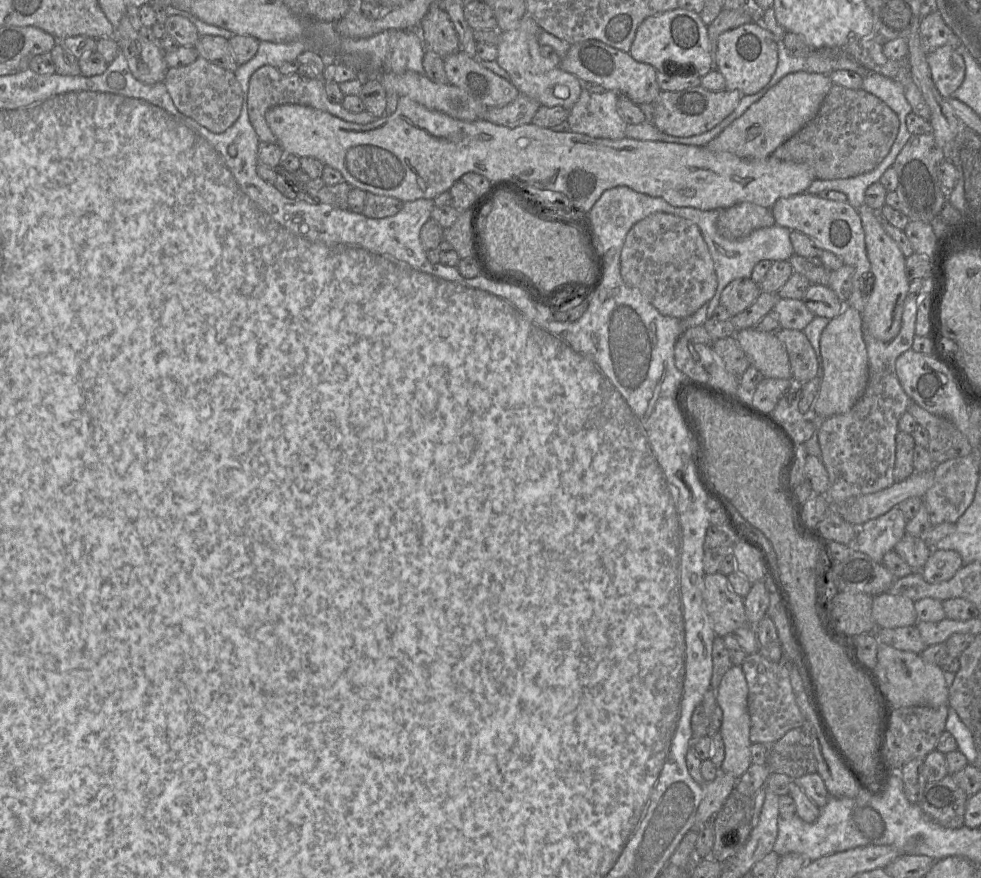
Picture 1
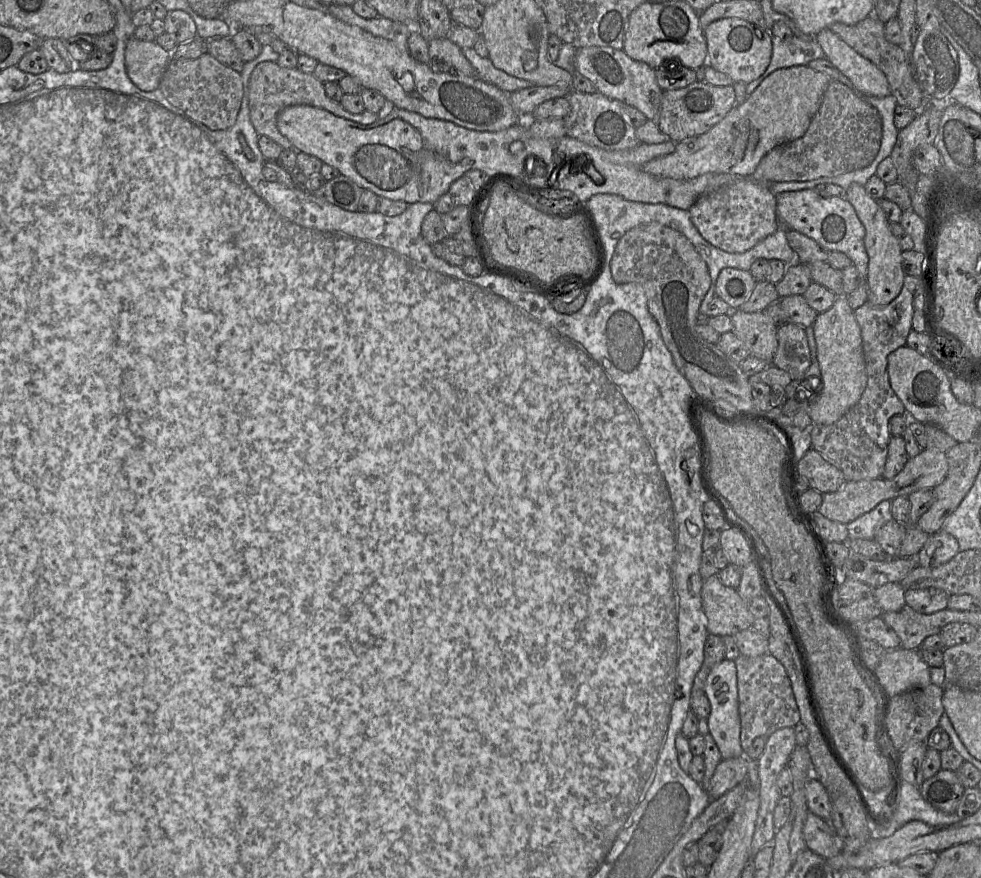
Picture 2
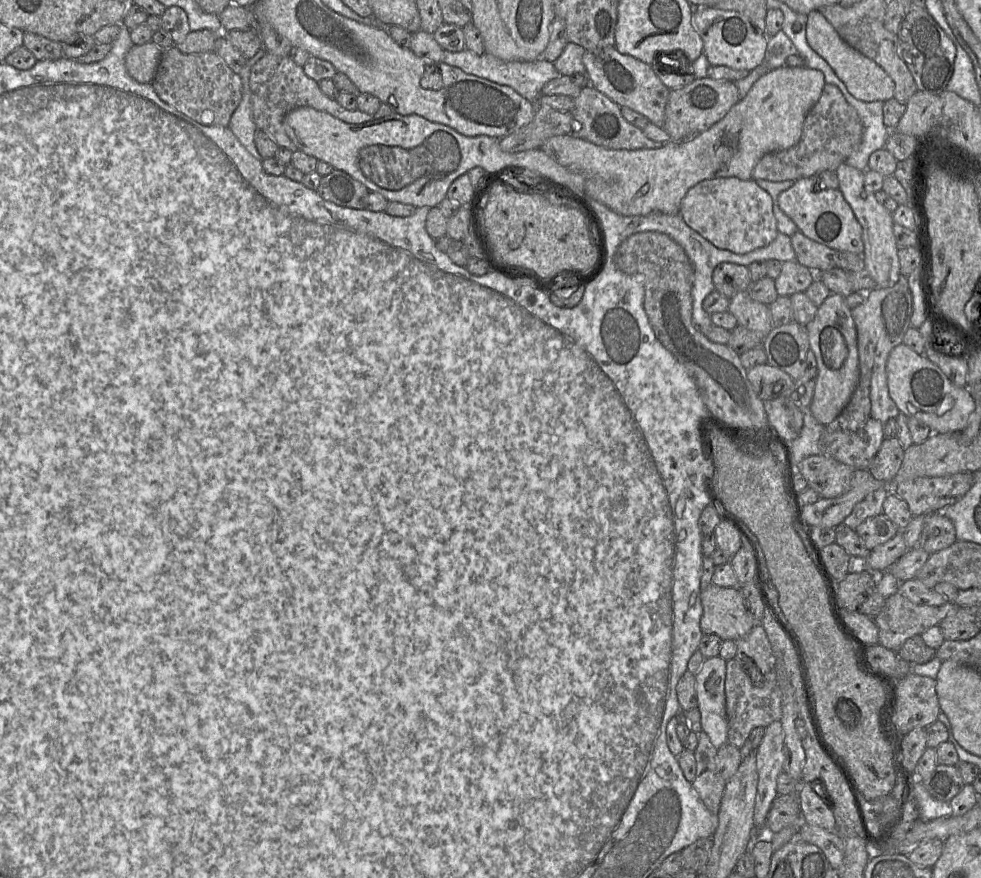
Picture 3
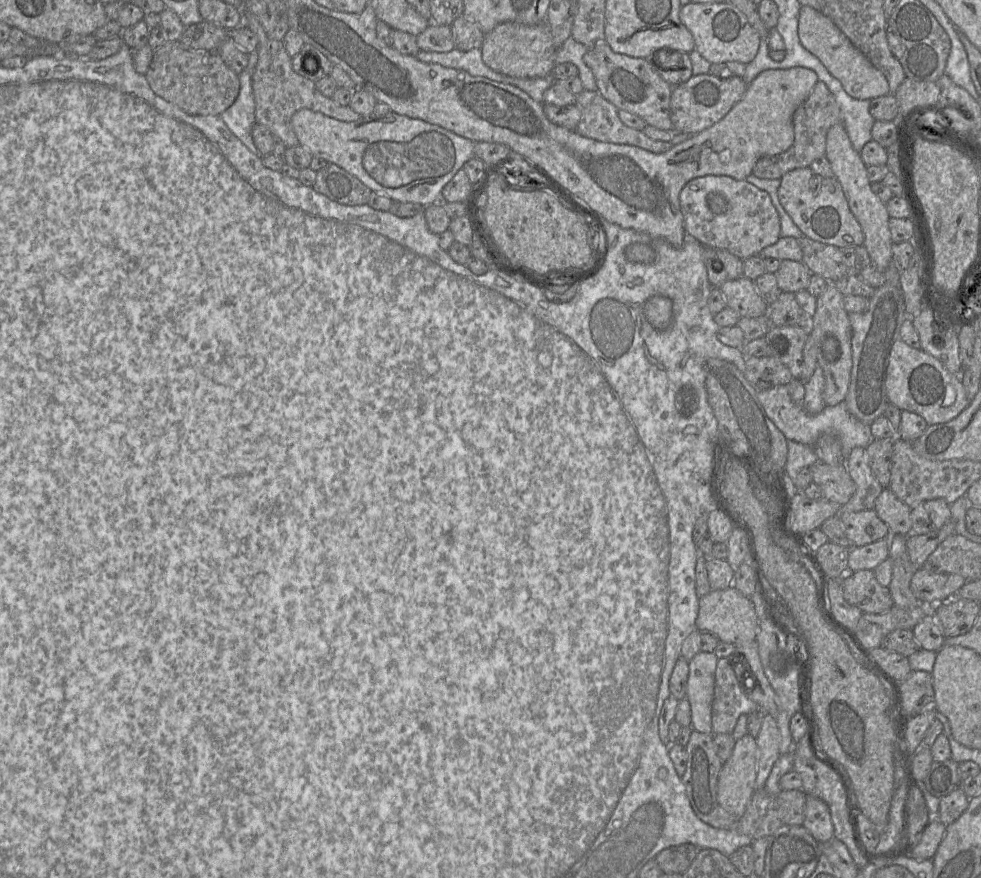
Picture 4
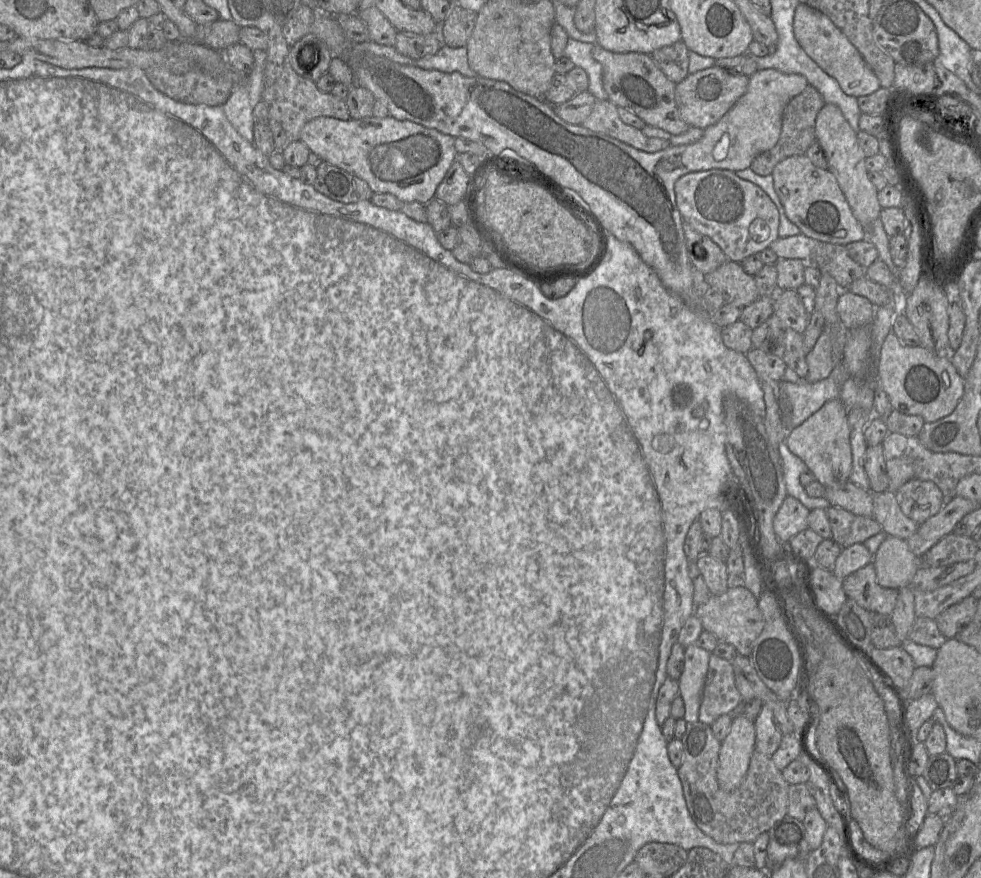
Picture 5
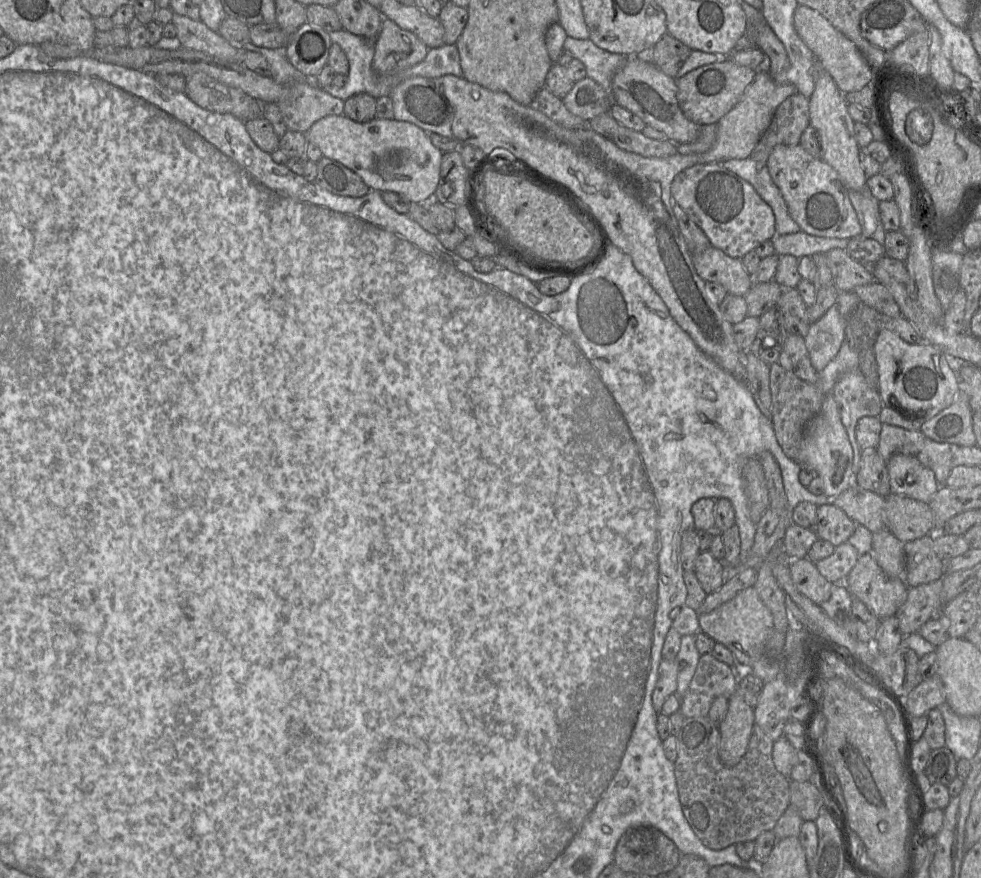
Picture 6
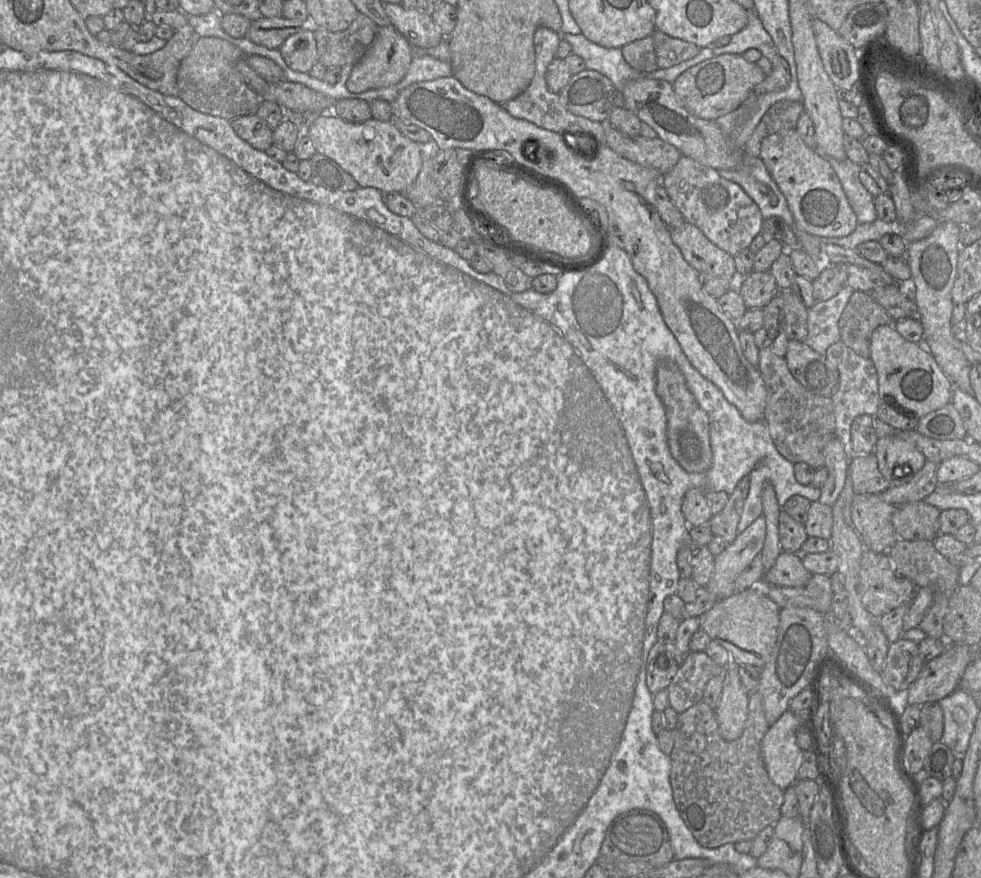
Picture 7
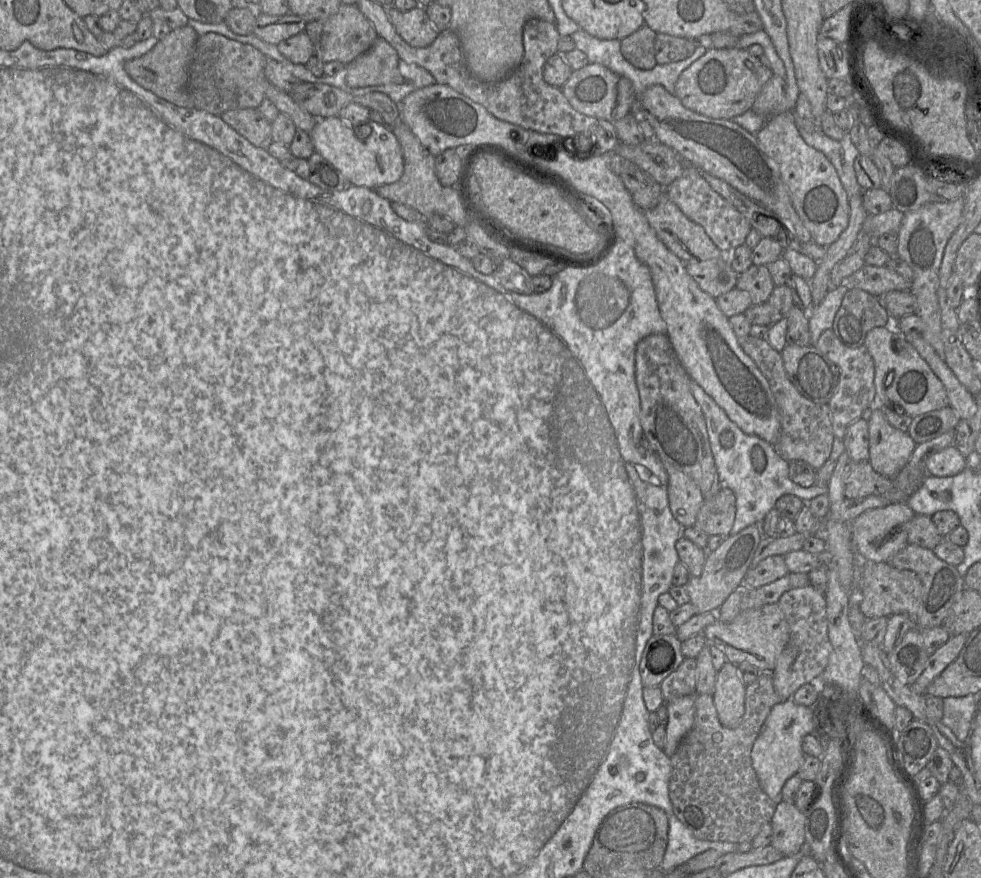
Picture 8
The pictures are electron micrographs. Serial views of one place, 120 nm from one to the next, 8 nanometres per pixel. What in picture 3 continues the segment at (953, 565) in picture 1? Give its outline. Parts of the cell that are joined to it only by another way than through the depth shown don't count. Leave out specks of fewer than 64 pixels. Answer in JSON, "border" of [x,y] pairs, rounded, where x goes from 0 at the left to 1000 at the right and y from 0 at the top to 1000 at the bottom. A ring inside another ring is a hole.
{"border":[[[961,583],[938,588],[943,588],[943,592],[935,622],[947,632],[961,626],[976,616],[972,598]]]}

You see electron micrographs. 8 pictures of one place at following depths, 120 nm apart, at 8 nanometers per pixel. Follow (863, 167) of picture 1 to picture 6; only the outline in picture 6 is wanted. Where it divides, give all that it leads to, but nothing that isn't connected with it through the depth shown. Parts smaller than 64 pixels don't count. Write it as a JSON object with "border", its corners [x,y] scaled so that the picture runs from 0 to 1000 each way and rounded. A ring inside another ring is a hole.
{"border":[[[814,106],[804,109],[792,122],[784,145],[774,158],[765,179],[780,189],[791,165],[815,164],[817,154],[825,142],[825,112]]]}

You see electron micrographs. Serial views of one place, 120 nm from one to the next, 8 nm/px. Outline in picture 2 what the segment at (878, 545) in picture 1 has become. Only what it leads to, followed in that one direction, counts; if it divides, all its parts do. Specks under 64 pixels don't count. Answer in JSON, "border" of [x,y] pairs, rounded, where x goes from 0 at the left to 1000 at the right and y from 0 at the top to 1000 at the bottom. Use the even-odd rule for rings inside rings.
{"border":[[[901,569],[888,582],[862,598],[865,613],[891,615],[893,606],[908,592],[908,571]]]}

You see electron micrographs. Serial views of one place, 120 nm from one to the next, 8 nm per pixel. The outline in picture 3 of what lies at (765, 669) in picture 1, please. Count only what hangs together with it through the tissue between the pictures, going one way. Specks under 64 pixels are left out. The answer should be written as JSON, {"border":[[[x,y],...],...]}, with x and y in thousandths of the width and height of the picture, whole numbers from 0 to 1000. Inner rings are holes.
{"border":[[[750,749],[740,753],[739,798],[742,821],[742,846],[755,852],[766,833],[774,827],[782,828],[797,815],[797,792],[791,768],[786,763],[780,769],[778,780],[770,780]]]}

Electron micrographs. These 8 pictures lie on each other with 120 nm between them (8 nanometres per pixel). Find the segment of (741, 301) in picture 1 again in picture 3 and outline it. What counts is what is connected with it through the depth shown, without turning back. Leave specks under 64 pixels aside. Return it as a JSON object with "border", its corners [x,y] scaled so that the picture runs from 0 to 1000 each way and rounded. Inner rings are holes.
{"border":[[[744,298],[730,303],[726,319],[730,331],[745,341],[756,331],[762,331],[767,319],[762,304]]]}

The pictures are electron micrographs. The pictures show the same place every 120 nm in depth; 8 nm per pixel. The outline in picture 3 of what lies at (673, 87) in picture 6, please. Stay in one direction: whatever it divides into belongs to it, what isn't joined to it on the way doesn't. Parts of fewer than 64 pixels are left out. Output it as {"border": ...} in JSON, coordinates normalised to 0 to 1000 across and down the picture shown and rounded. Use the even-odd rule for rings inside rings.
{"border":[[[626,52],[596,58],[593,71],[600,93],[607,101],[632,122],[640,122],[657,132],[663,140],[676,145],[683,101],[672,91],[665,75],[645,64],[633,62]]]}

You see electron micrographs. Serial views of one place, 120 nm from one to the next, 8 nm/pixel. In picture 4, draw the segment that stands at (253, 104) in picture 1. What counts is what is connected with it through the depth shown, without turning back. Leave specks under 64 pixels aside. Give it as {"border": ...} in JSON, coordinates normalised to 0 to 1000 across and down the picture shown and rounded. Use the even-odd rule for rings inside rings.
{"border":[[[252,11],[248,14],[248,27],[262,40],[264,47],[263,68],[257,85],[260,138],[262,141],[272,145],[279,156],[283,156],[290,162],[293,169],[305,165],[304,157],[297,144],[297,134],[306,124],[327,128],[351,139],[361,139],[368,133],[356,121],[346,120],[338,112],[330,109],[319,92],[303,84],[298,77],[298,65],[290,54],[288,47],[275,43],[263,21]]]}

